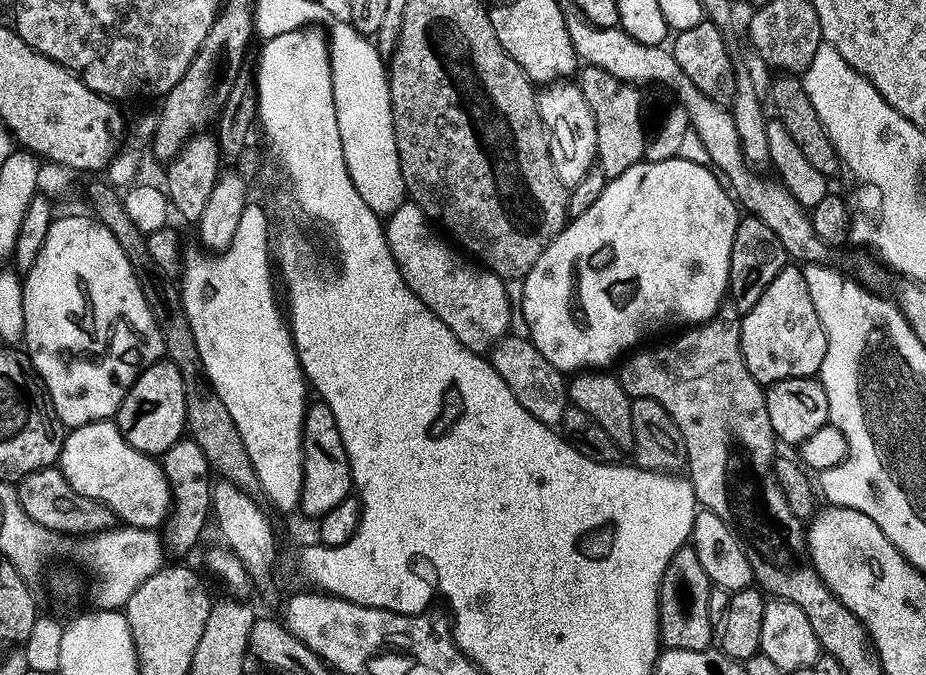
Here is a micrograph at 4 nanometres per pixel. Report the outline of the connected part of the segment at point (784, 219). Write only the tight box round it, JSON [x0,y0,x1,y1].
[564,6,830,264]

